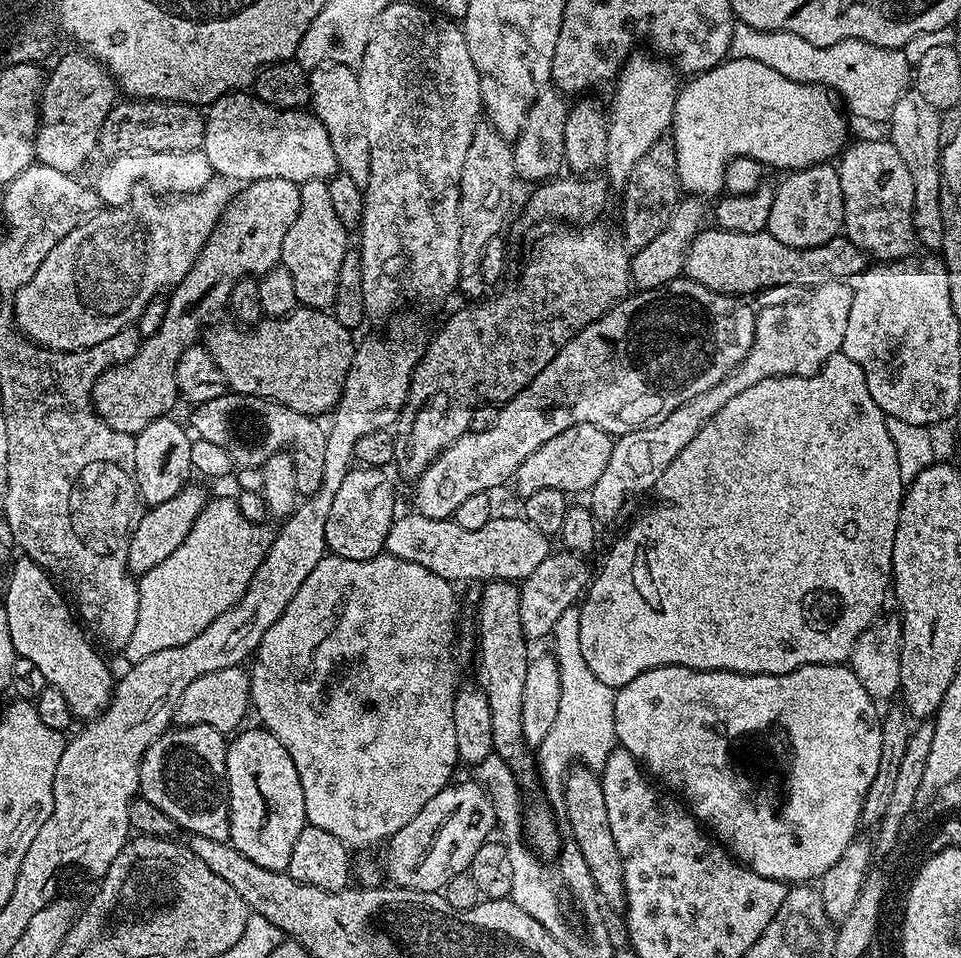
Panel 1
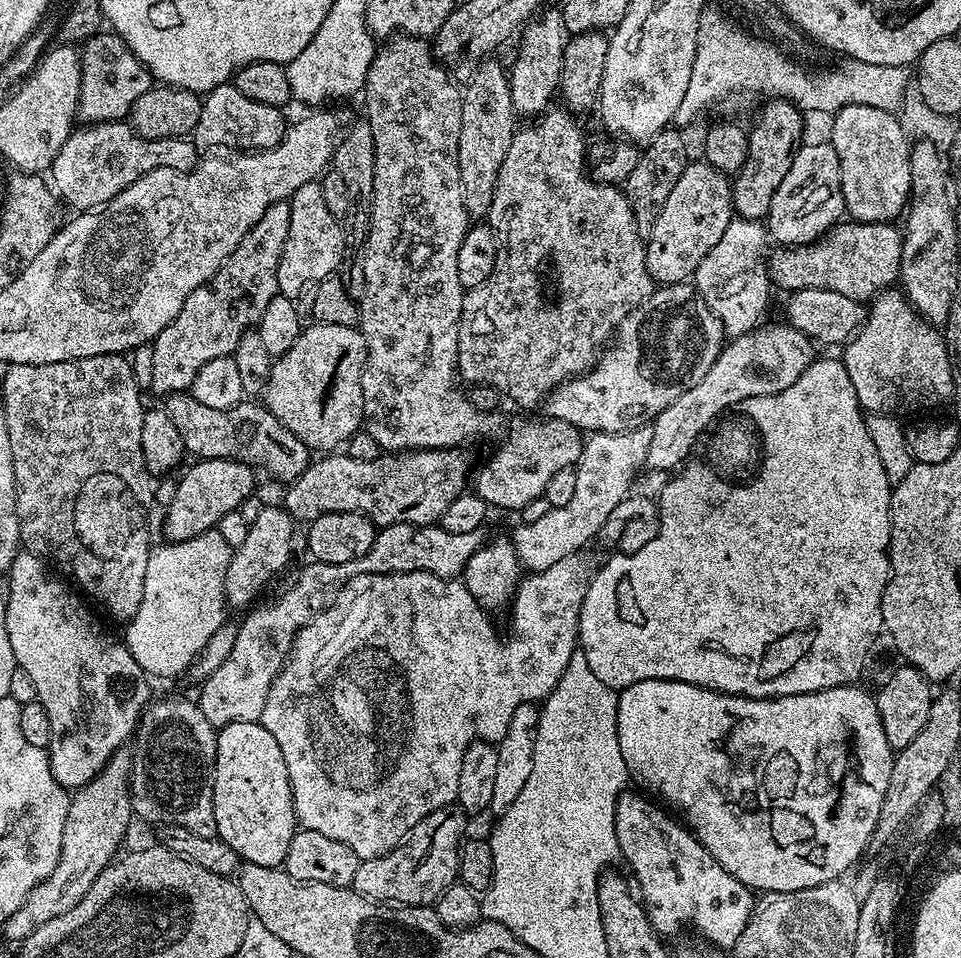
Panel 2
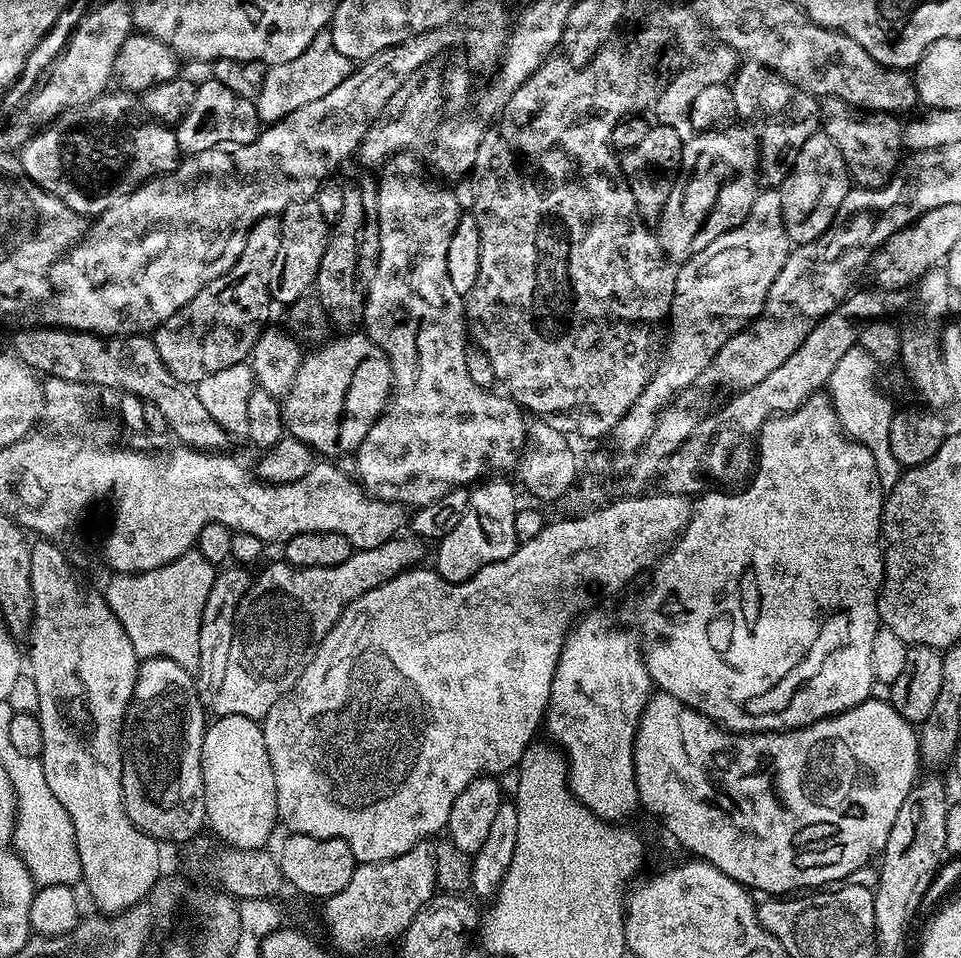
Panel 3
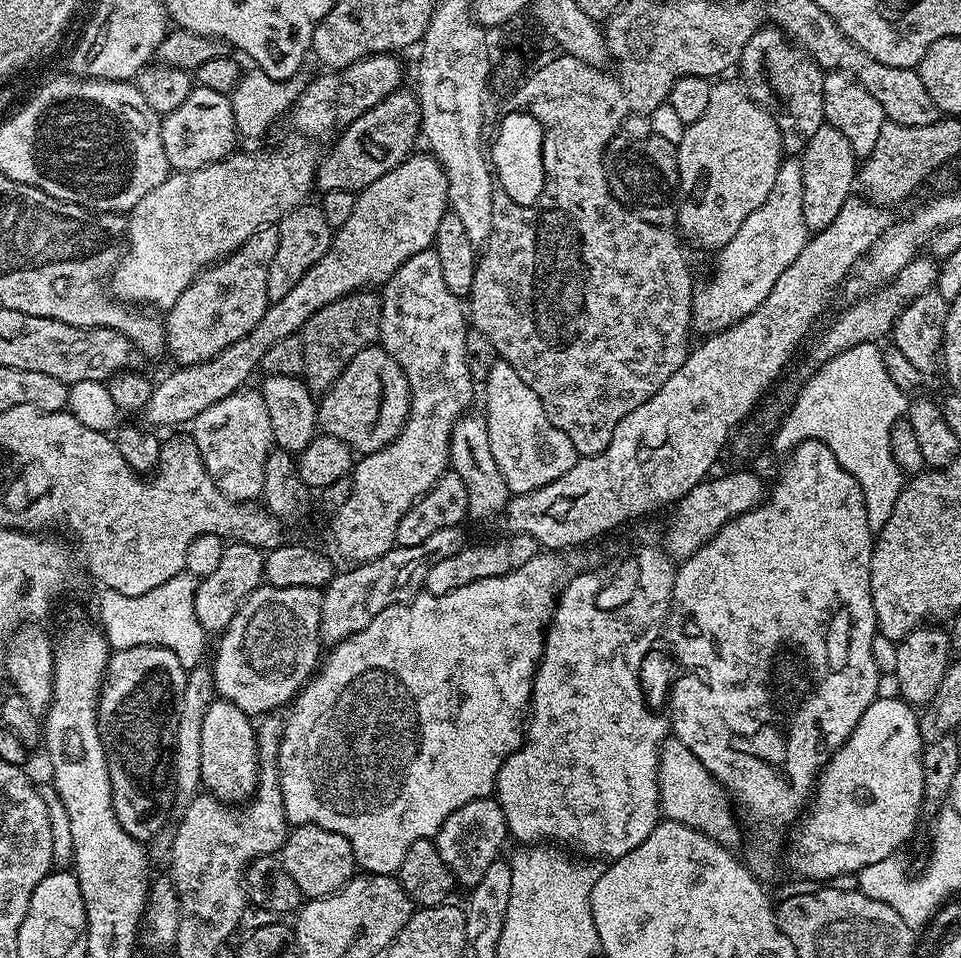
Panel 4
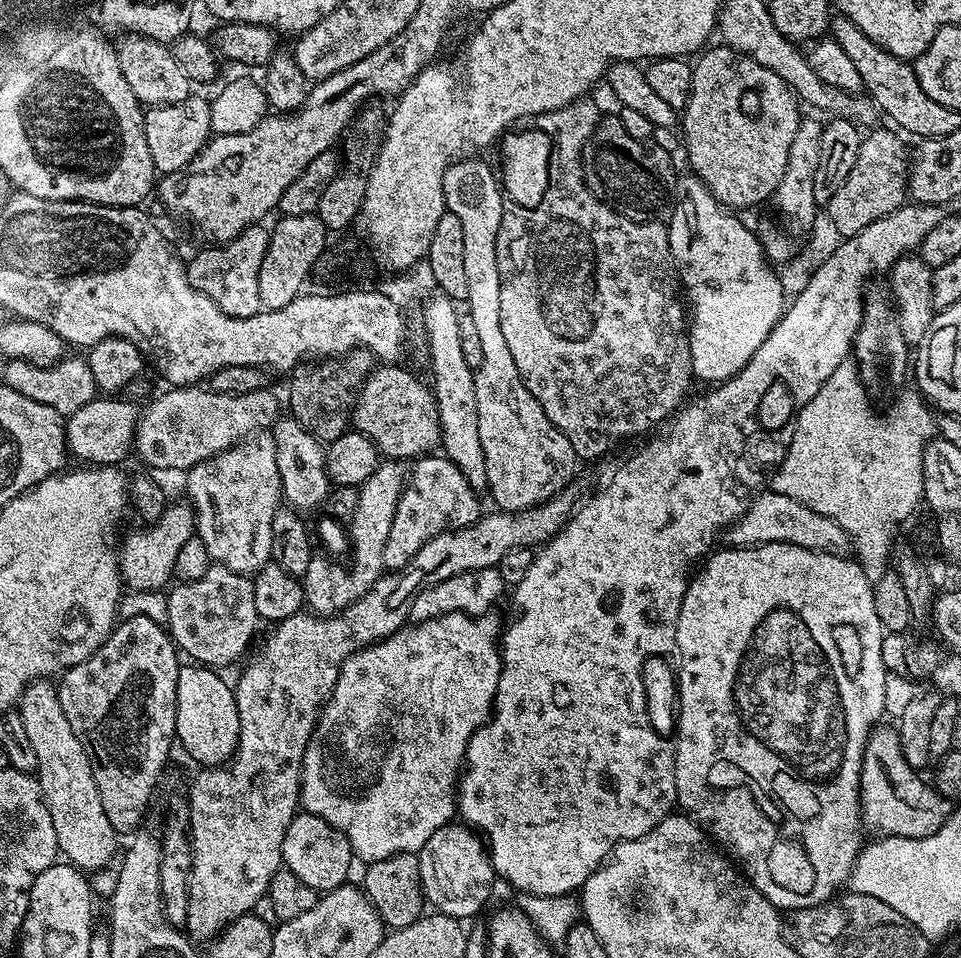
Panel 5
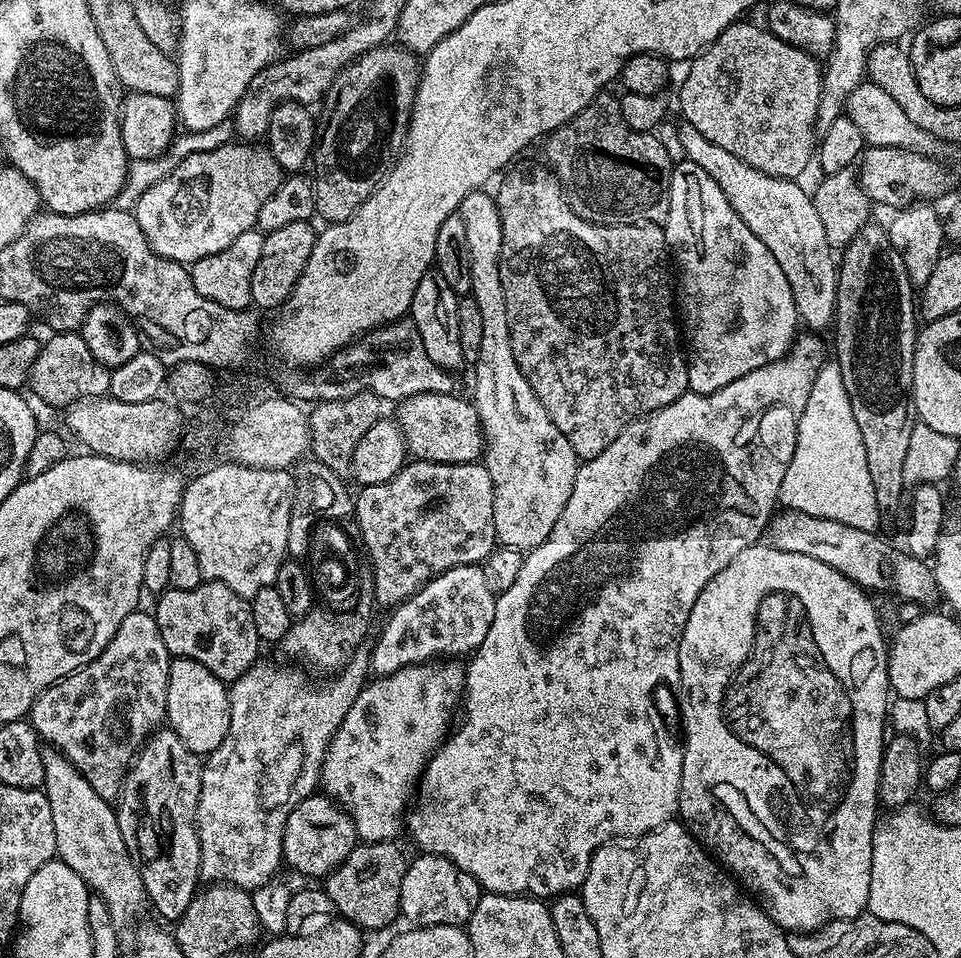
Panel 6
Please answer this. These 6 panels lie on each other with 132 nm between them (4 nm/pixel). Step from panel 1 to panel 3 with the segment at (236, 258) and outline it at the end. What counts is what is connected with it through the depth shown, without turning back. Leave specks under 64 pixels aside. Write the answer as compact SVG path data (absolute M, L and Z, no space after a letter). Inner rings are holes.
M267 216L250 230L242 254L226 274L214 278L182 310L178 310L166 323L155 329L154 339L160 360L182 382L196 385L226 366L243 364L251 357L254 342L258 342L268 320L268 304L273 303L268 292L270 266L282 243L282 222L279 216Z

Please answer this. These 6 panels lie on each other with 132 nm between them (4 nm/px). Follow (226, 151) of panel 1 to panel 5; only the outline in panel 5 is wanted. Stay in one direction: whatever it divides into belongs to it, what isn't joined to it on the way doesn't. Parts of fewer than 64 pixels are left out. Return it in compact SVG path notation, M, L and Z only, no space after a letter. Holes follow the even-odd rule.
M199 94L187 96L177 104L158 104L144 113L146 146L150 146L150 158L154 158L157 173L184 172L188 163L204 149L213 135L210 122L211 103Z

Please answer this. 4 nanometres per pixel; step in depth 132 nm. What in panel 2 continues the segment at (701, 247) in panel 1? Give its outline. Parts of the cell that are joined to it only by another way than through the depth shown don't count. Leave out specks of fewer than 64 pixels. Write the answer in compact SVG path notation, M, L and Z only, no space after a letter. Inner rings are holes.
M892 222L844 223L837 223L831 231L810 244L777 247L775 249L777 252L773 256L771 253L767 257L769 281L775 287L777 284L778 287L785 288L785 293L788 294L803 288L817 288L818 290L834 290L838 294L846 294L846 298L854 298L861 302L871 301L880 293L889 291L900 278L900 263L902 262L902 248L904 246L901 229Z

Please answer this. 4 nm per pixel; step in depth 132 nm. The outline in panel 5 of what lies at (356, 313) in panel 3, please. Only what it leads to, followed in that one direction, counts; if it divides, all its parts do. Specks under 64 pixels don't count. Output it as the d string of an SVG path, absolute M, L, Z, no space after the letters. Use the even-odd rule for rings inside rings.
M356 348L347 356L328 358L317 364L320 364L317 368L301 366L291 373L286 404L292 407L291 419L314 434L316 440L331 442L337 440L343 432L349 431L356 398L374 367L374 357L367 348Z

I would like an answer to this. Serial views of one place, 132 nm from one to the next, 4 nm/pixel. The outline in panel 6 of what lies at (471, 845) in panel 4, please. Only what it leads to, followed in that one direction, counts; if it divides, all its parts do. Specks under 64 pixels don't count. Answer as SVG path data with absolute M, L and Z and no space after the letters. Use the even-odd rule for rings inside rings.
M420 854L417 857L413 864L411 861L404 869L400 916L408 919L409 925L418 928L443 924L467 925L474 906L482 895L480 884L470 874L466 874L466 870L462 870L445 856Z

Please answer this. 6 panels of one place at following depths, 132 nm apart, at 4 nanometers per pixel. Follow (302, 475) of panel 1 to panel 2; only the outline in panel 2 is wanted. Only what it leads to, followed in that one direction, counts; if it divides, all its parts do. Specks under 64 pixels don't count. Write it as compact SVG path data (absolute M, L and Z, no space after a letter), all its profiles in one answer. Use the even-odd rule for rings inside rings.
M188 392L171 393L165 400L168 401L163 401L162 407L170 414L170 422L174 422L178 434L182 434L185 453L192 455L193 452L193 457L201 460L226 458L234 462L243 462L254 470L259 470L261 473L264 471L266 475L281 480L281 485L284 486L297 480L308 469L309 448L294 433L286 430L286 426L282 426L282 422L278 422L278 418L274 418L274 414L270 414L270 410L264 407L263 403L241 402L226 410L214 410L214 406L202 406L202 402L195 400Z

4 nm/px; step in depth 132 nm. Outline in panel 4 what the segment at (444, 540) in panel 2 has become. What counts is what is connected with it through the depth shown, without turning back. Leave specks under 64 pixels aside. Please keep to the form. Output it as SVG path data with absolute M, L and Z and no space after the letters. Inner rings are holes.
M264 582L254 589L242 602L230 626L219 637L220 645L216 648L216 661L211 661L210 664L219 699L229 700L249 718L260 718L265 714L275 713L280 710L276 708L282 707L284 703L287 705L295 701L300 689L308 683L322 660L321 599L321 589L306 586L274 586Z

